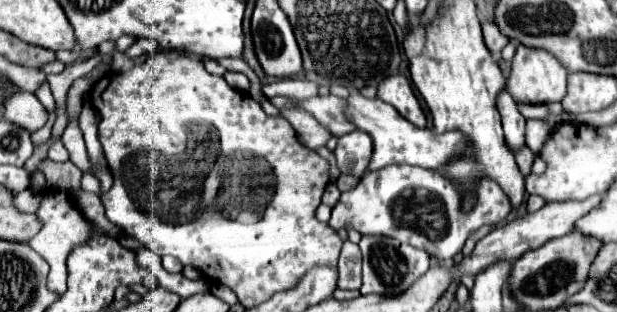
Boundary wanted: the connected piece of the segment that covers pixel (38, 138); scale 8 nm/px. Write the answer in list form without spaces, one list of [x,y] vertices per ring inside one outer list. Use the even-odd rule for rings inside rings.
[[[51,113],[51,115],[49,115],[49,123],[47,123],[47,125],[45,125],[41,131],[33,133],[33,143],[35,143],[35,145],[43,145],[43,143],[47,143],[47,141],[49,141],[53,121],[55,121],[55,113]]]

